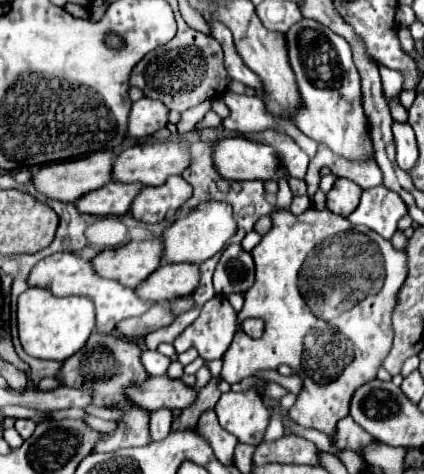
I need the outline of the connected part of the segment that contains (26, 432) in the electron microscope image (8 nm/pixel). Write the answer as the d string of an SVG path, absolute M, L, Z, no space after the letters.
M17 419L15 421L15 429L17 429L17 433L23 439L27 439L35 431L35 421L31 421L31 419Z

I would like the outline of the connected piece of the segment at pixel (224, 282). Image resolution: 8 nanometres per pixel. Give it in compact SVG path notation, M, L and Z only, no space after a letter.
M227 245L213 273L213 285L217 295L245 293L255 281L255 267L251 253L241 245Z

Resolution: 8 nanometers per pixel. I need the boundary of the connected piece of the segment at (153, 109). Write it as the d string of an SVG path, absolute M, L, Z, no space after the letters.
M149 97L135 101L129 115L129 135L135 139L153 135L167 125L167 115L169 109L161 101L153 101Z

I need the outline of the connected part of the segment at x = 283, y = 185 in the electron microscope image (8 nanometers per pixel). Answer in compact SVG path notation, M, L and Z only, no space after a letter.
M281 178L277 183L278 183L278 192L275 208L289 210L293 198L293 193L289 187L289 184L285 178Z

